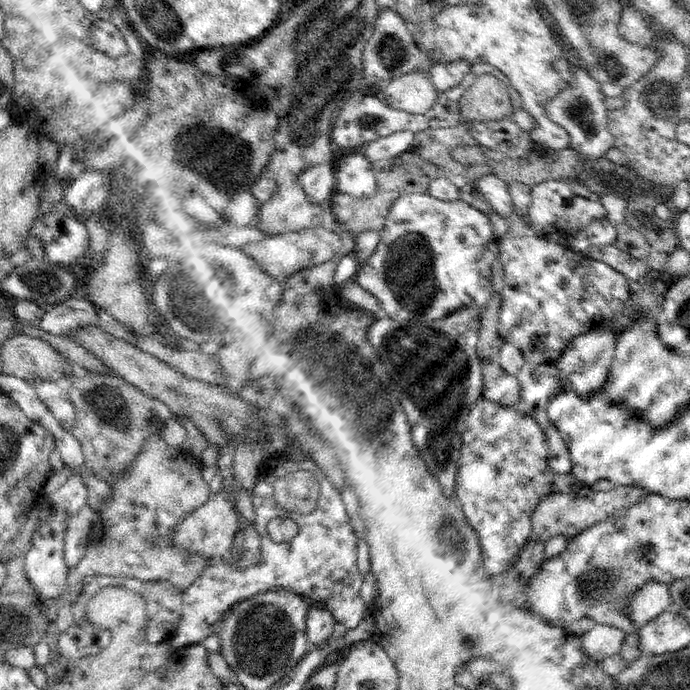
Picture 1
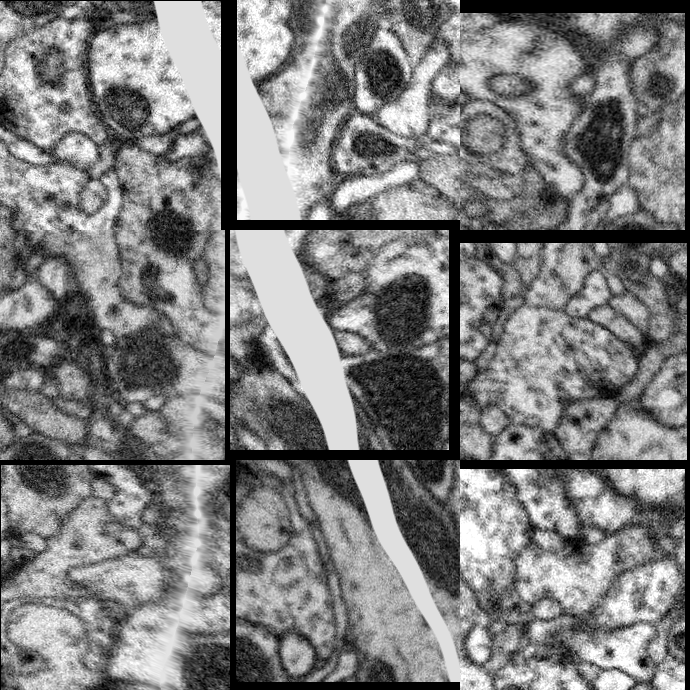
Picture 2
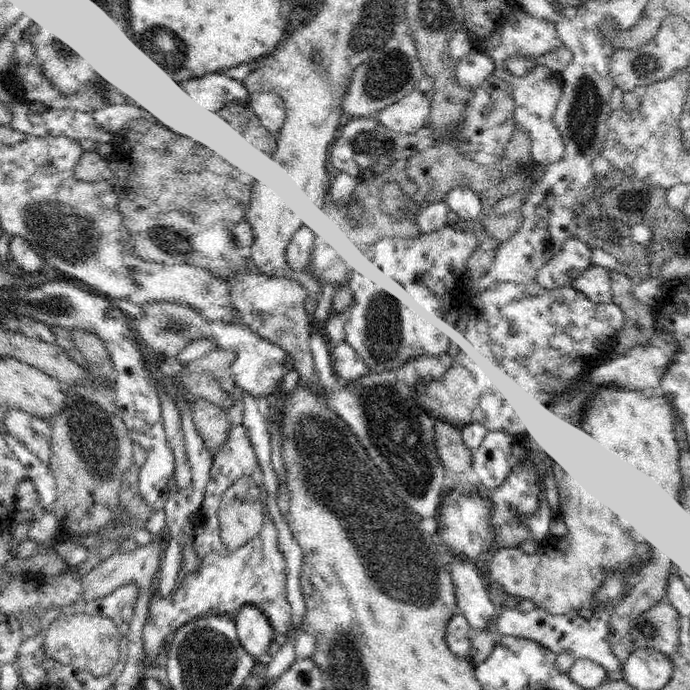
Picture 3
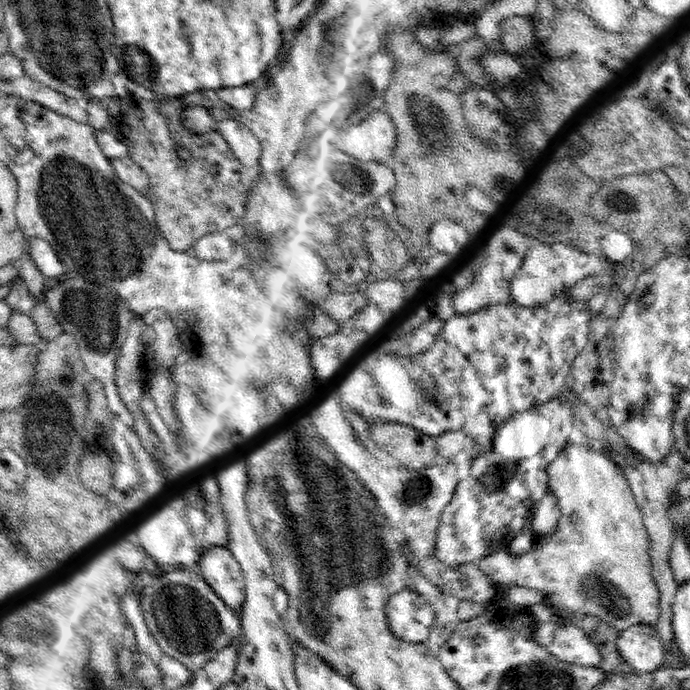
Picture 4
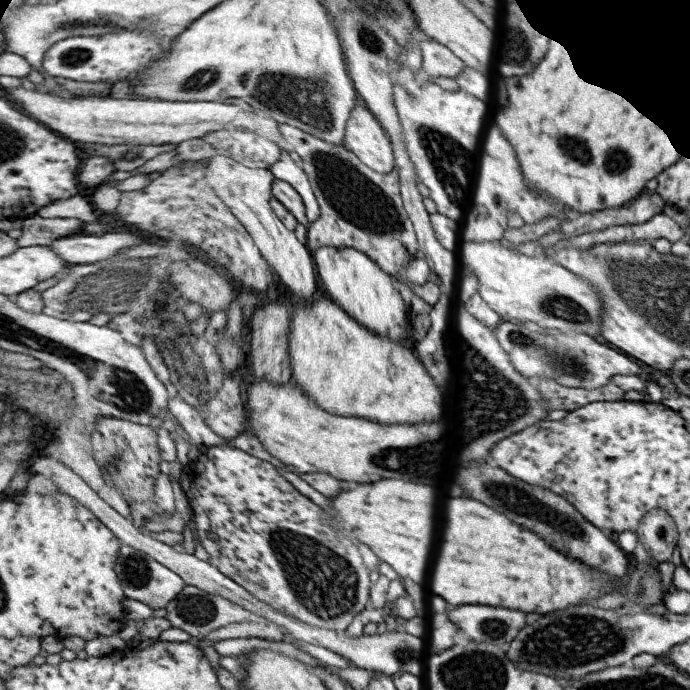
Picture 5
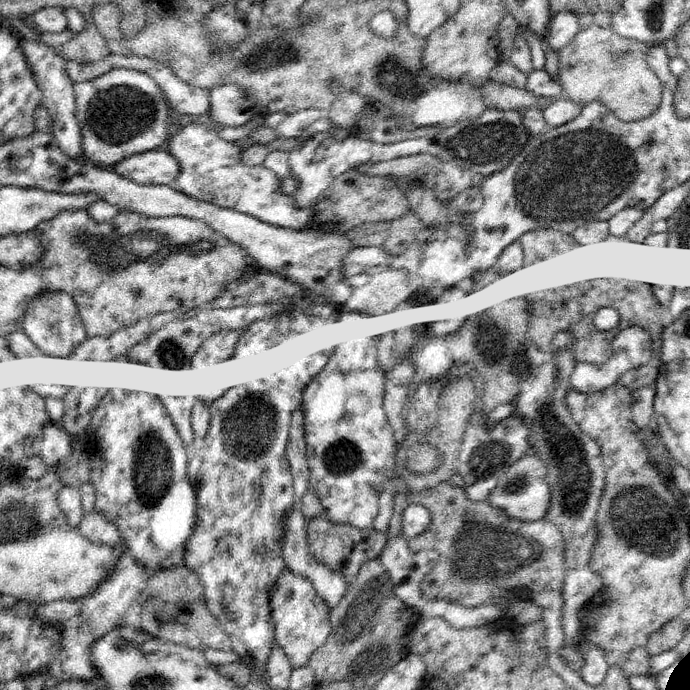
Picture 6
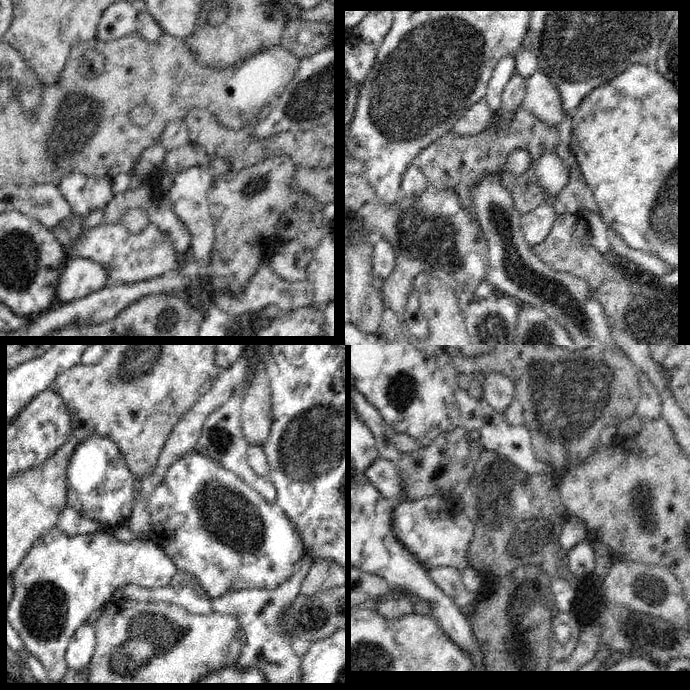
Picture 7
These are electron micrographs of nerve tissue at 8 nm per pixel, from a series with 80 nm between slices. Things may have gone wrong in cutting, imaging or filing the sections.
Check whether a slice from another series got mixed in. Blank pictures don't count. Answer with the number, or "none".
5

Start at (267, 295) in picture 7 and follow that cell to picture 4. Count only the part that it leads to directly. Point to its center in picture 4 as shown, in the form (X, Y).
(268, 669)

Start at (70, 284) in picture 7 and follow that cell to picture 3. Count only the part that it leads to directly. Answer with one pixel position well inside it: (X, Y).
(256, 635)

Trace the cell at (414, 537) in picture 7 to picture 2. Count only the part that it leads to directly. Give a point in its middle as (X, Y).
(595, 293)

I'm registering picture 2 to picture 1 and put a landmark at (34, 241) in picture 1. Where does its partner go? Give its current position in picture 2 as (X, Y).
(9, 307)

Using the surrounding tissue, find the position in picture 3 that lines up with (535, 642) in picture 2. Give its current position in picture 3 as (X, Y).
(513, 638)

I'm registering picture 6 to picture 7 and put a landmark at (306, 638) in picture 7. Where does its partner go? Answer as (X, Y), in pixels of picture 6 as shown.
(134, 620)

